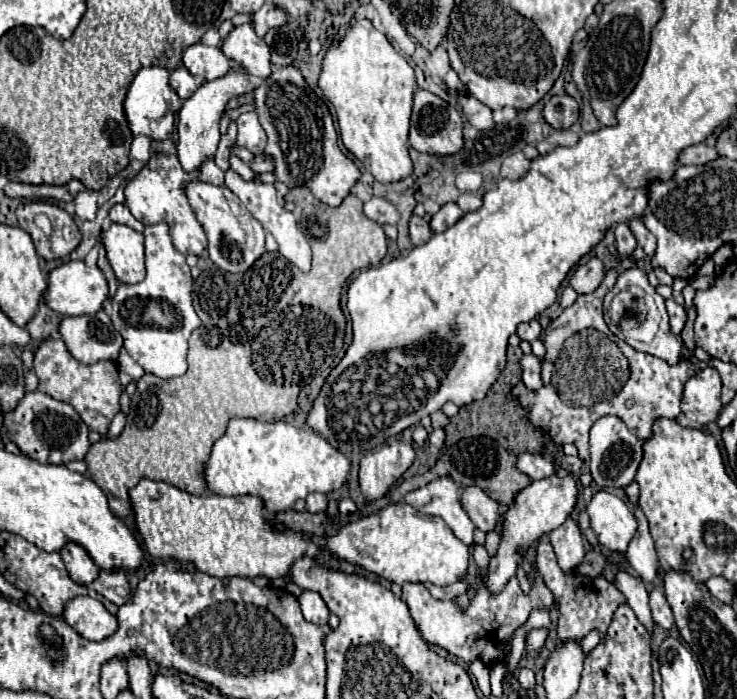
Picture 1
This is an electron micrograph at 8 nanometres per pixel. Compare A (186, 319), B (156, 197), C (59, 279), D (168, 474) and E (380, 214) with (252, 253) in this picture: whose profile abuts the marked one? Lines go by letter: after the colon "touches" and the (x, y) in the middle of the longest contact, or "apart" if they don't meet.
A: apart
B: touches (193, 210)
C: apart
D: touches (240, 272)
E: apart

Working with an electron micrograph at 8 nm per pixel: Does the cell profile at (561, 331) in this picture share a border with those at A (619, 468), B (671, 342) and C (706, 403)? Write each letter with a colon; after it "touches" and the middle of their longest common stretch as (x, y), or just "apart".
A: touches (606, 415)
B: touches (626, 341)
C: touches (683, 391)

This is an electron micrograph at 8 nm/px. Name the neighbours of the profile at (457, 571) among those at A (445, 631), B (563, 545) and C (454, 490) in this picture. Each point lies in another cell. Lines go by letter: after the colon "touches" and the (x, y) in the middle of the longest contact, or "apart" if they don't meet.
A: touches (413, 581)
B: apart
C: touches (441, 519)

